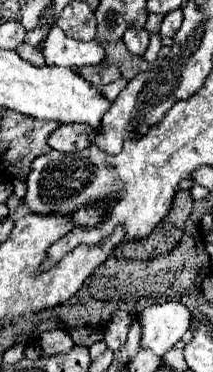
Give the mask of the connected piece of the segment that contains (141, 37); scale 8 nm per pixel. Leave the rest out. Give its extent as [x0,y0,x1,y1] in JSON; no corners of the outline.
[123,28,149,56]

